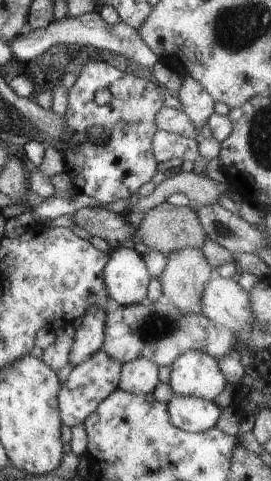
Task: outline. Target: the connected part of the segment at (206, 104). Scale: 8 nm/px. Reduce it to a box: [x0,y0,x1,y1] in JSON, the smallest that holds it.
[178,76,215,139]

